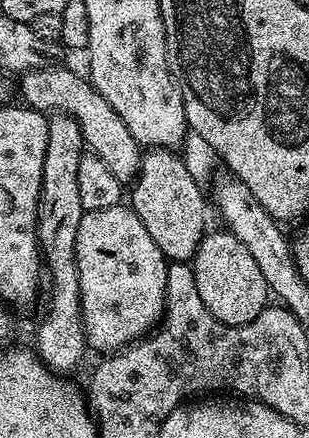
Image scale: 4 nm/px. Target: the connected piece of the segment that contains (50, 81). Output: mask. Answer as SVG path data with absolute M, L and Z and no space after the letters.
M59 67L33 68L30 72L22 73L20 80L23 81L19 84L19 92L23 95L22 103L44 114L54 110L74 118L77 126L81 126L86 151L101 158L101 162L109 166L109 174L113 174L119 184L130 185L139 172L141 146L135 141L133 134L129 134L129 126L121 122L121 114L117 114L117 110L113 110L113 106L109 106L109 102L101 98L86 75L78 76L67 68Z

